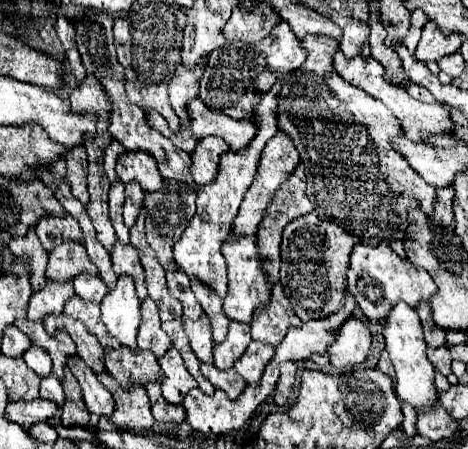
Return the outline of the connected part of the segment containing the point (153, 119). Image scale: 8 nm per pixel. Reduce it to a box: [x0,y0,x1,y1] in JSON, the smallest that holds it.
[148,98,256,154]

